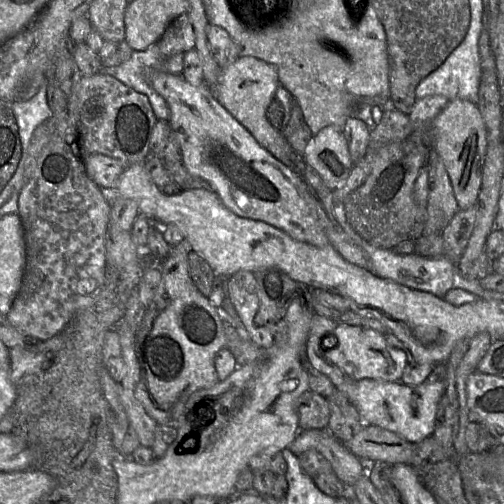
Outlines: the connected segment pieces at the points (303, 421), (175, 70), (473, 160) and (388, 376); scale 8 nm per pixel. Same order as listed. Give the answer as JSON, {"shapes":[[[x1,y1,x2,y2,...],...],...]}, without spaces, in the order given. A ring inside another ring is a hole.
{"shapes":[[[308,390,298,401,299,425,301,430,326,429,330,419,327,398]],[[155,43,152,46,142,51,133,50,133,53,129,58,129,60,127,60,126,62,120,65,111,66,111,67,101,67,100,73,111,75,117,80,131,87,135,91,146,95,150,101,156,119,168,120,170,115,170,110,167,105,167,102,152,87,149,79,149,74,154,70,164,71,170,74,182,74,183,69,184,69,184,53,177,53,172,56,165,57,160,52,158,44]],[[465,99,448,101,446,107,427,125,429,148,433,148,442,160,459,210,475,204,482,181,487,151,487,130,478,106]],[[338,324,332,336,327,335,324,342,325,358,341,368,351,379,400,382,407,355,403,350,392,346,384,334,362,326]]]}

